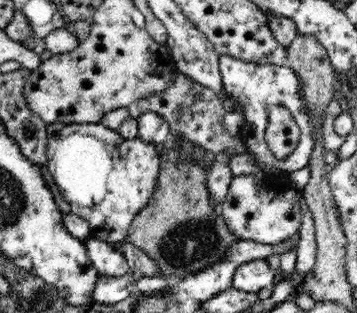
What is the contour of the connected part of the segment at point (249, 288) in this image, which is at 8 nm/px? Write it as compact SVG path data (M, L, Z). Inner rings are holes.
M252 260L237 268L232 287L239 291L257 294L263 288L272 290L279 277L278 271L271 269L264 260Z

